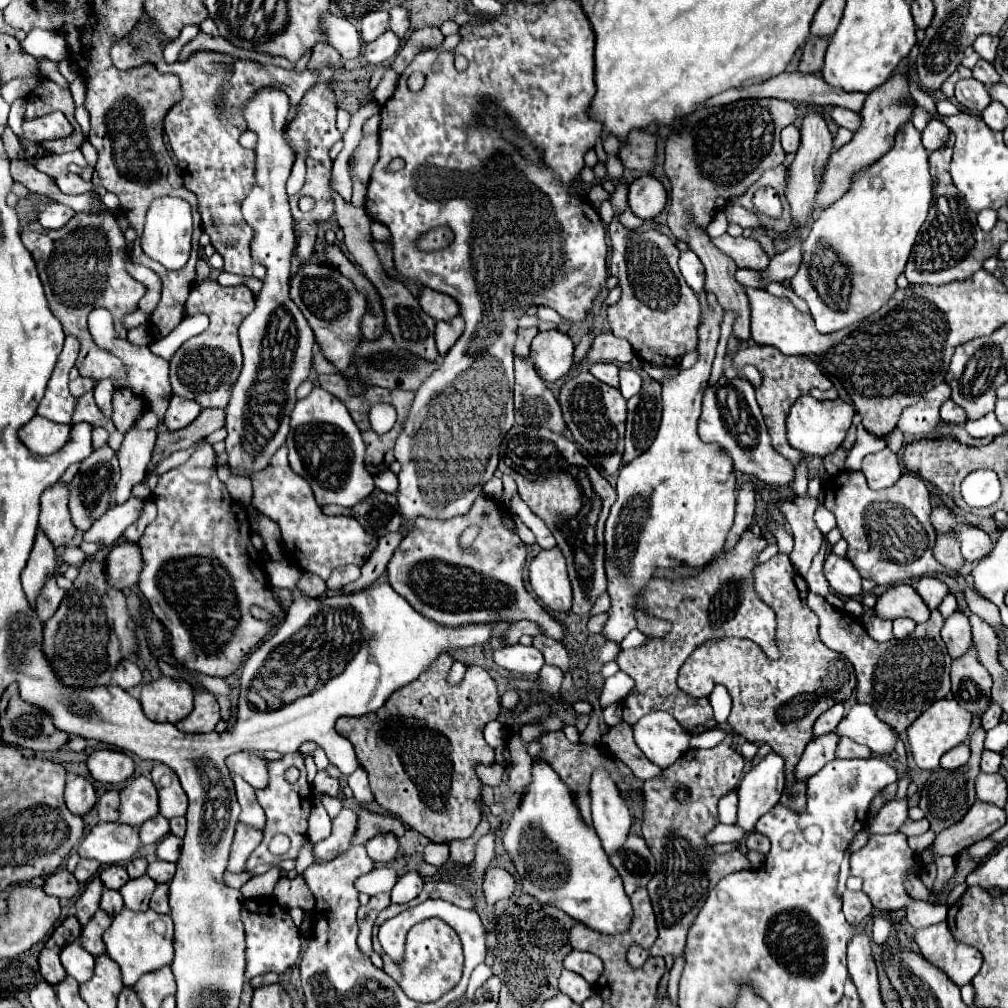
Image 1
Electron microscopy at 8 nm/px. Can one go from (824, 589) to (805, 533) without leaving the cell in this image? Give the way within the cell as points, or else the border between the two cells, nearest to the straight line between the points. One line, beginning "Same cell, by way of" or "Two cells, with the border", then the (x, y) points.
Two cells, with the border (803, 577), (806, 576), (806, 573), (809, 571), (809, 568), (811, 567), (813, 558), (818, 554), (818, 551), (820, 550), (822, 543), (825, 542)

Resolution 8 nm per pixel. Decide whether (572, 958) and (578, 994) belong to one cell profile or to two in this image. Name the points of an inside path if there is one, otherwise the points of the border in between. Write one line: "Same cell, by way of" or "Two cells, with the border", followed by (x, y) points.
Two cells, with the border (563, 969), (573, 971), (574, 973), (581, 975), (582, 977), (584, 977), (586, 981), (588, 981), (590, 985), (596, 986)

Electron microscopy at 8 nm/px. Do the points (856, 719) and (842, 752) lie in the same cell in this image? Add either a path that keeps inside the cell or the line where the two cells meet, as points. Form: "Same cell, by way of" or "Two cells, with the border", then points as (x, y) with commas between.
Two cells, with the border (841, 738), (849, 737), (850, 739), (856, 741), (856, 743), (866, 745), (866, 747), (869, 747), (873, 751), (873, 753)

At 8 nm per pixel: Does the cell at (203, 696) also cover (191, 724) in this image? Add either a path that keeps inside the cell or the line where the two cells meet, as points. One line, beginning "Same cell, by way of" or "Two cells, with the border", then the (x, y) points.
Same cell, by way of (198, 710)

